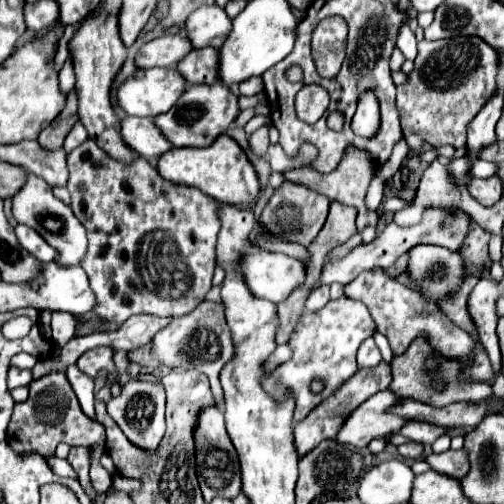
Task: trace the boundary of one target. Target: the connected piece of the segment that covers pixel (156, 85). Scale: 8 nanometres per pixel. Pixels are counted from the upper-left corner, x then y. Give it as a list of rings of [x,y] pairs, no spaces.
[[[173,67],[145,69],[129,77],[117,91],[117,101],[127,115],[157,117],[167,113],[183,95],[187,79]]]

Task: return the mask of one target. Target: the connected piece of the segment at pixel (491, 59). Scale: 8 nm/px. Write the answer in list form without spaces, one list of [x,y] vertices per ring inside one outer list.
[[[481,37],[421,41],[415,69],[407,83],[397,87],[397,109],[407,145],[419,149],[421,141],[427,141],[433,147],[465,147],[467,125],[497,91],[499,67],[499,53],[485,45]]]

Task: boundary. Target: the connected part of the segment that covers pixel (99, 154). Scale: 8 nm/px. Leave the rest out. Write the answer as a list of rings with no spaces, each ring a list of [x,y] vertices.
[[[85,139],[77,149],[73,149],[67,157],[67,165],[69,165],[67,189],[71,193],[71,209],[73,209],[75,217],[85,225],[87,237],[89,237],[87,257],[83,259],[81,267],[89,275],[91,289],[93,289],[95,297],[99,299],[99,305],[93,309],[99,315],[99,319],[109,321],[109,323],[123,323],[131,315],[139,315],[139,313],[149,313],[149,315],[159,315],[159,317],[181,317],[183,313],[189,313],[191,309],[195,309],[195,305],[199,305],[205,299],[207,291],[211,289],[211,279],[213,279],[213,271],[215,271],[215,241],[217,241],[217,233],[219,233],[217,201],[211,201],[211,197],[203,195],[195,187],[175,185],[171,181],[165,181],[145,159],[141,159],[133,165],[119,165],[119,163],[115,165],[115,161],[111,157],[107,157],[107,153],[103,153],[103,149],[99,149],[93,139]]]

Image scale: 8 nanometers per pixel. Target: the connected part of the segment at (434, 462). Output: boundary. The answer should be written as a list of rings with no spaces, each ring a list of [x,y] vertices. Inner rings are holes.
[[[459,449],[459,451],[445,451],[445,453],[431,453],[425,457],[425,461],[431,465],[431,469],[439,471],[439,473],[445,473],[449,477],[457,477],[461,479],[463,475],[469,473],[469,455],[465,449]]]

